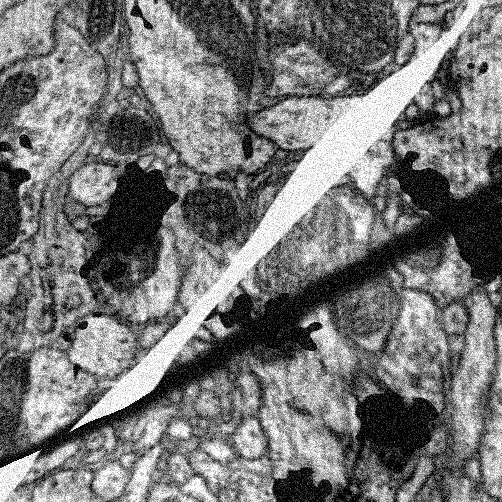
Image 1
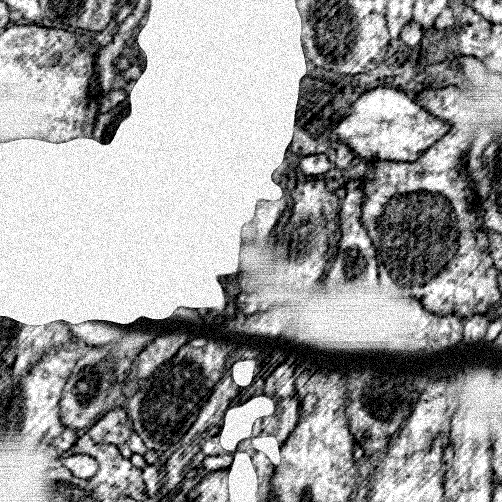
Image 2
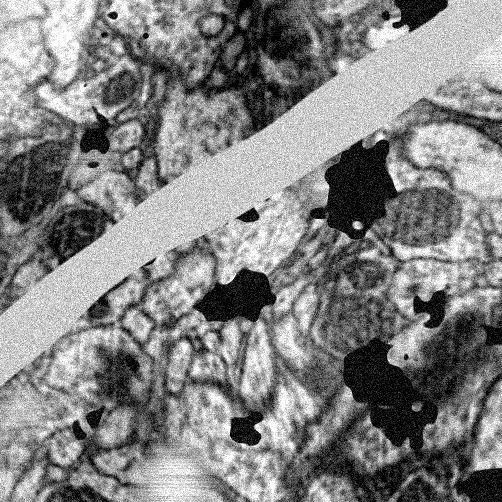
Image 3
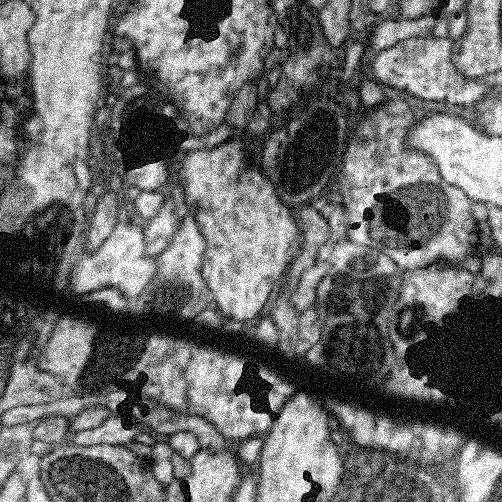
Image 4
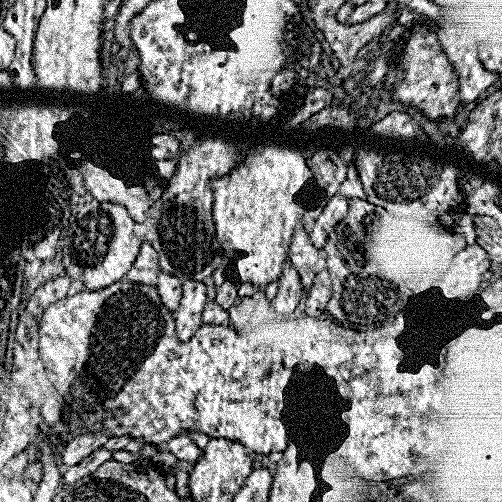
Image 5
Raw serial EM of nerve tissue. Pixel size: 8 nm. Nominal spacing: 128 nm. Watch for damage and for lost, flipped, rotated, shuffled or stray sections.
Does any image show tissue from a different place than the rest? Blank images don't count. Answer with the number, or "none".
none

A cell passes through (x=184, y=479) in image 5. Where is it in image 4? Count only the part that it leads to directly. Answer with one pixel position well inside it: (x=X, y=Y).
(x=176, y=498)

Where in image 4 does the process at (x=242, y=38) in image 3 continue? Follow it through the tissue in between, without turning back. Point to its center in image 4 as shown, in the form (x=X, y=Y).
(x=241, y=110)

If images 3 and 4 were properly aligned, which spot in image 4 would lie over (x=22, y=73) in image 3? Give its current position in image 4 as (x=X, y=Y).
(x=21, y=111)

